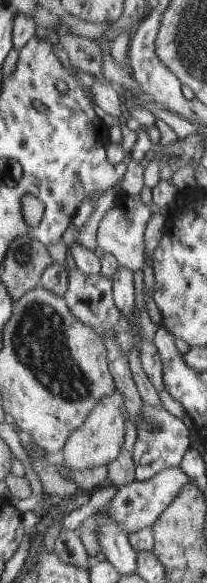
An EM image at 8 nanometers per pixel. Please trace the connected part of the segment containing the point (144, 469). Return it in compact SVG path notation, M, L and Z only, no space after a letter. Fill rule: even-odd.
M143 402L143 420L136 426L137 441L133 446L132 457L136 462L136 479L145 481L151 479L156 473L167 468L174 468L180 465L183 456L190 448L190 429L185 426L182 419L167 412L163 406L153 408Z

